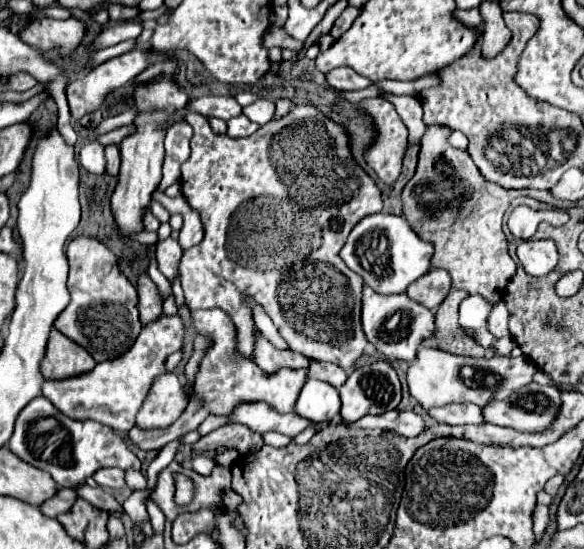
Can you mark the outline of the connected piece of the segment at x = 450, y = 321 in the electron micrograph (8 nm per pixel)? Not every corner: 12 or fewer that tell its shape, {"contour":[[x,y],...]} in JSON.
{"contour":[[451,289],[435,315],[437,347],[465,357],[495,357],[457,323],[469,293]]}

